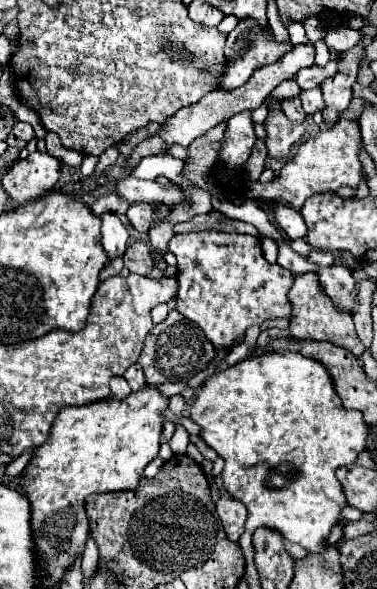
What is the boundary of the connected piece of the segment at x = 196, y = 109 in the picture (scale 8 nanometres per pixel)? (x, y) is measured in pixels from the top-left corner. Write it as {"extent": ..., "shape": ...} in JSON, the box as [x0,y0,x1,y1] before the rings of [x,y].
{"extent":[123,44,313,170],"shape":[[[305,44],[305,46],[295,46],[293,50],[289,50],[283,58],[279,58],[275,64],[269,64],[269,66],[261,66],[259,70],[253,72],[253,76],[241,86],[241,88],[235,88],[231,92],[225,92],[225,90],[215,90],[215,92],[209,92],[205,98],[201,98],[199,102],[191,104],[191,106],[183,106],[183,110],[177,110],[171,118],[167,118],[165,124],[161,124],[161,128],[147,140],[139,142],[131,156],[127,158],[127,162],[123,164],[123,168],[127,170],[133,170],[135,166],[139,166],[141,158],[143,156],[163,156],[167,154],[167,150],[173,146],[173,144],[181,144],[181,146],[189,146],[195,138],[203,136],[207,130],[211,130],[213,126],[217,126],[219,122],[223,120],[229,120],[231,116],[243,112],[243,110],[255,110],[263,104],[263,100],[271,94],[271,90],[281,84],[283,80],[289,80],[291,76],[295,76],[301,68],[307,68],[307,66],[313,66],[313,44]]]}

